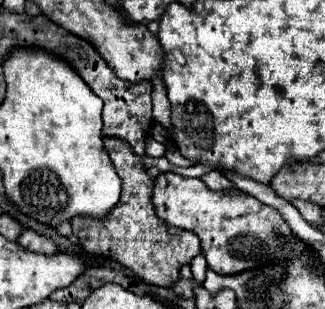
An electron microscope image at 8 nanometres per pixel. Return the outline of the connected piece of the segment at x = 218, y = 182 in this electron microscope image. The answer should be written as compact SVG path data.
M211 170L211 172L207 172L207 174L203 174L201 176L201 180L203 180L203 184L207 184L207 188L211 188L211 190L217 190L217 192L221 192L221 190L229 190L229 188L235 188L223 174L219 174L217 170Z

